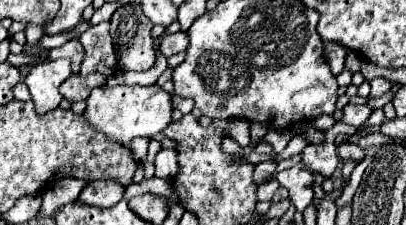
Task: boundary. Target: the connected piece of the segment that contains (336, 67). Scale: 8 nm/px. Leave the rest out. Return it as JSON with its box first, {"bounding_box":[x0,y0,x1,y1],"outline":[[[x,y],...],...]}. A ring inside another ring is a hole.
{"bounding_box":[324,43,346,75],"outline":[[[326,43],[324,45],[324,57],[332,69],[332,75],[338,75],[344,69],[344,59],[346,59],[346,49],[340,47],[338,43]]]}

